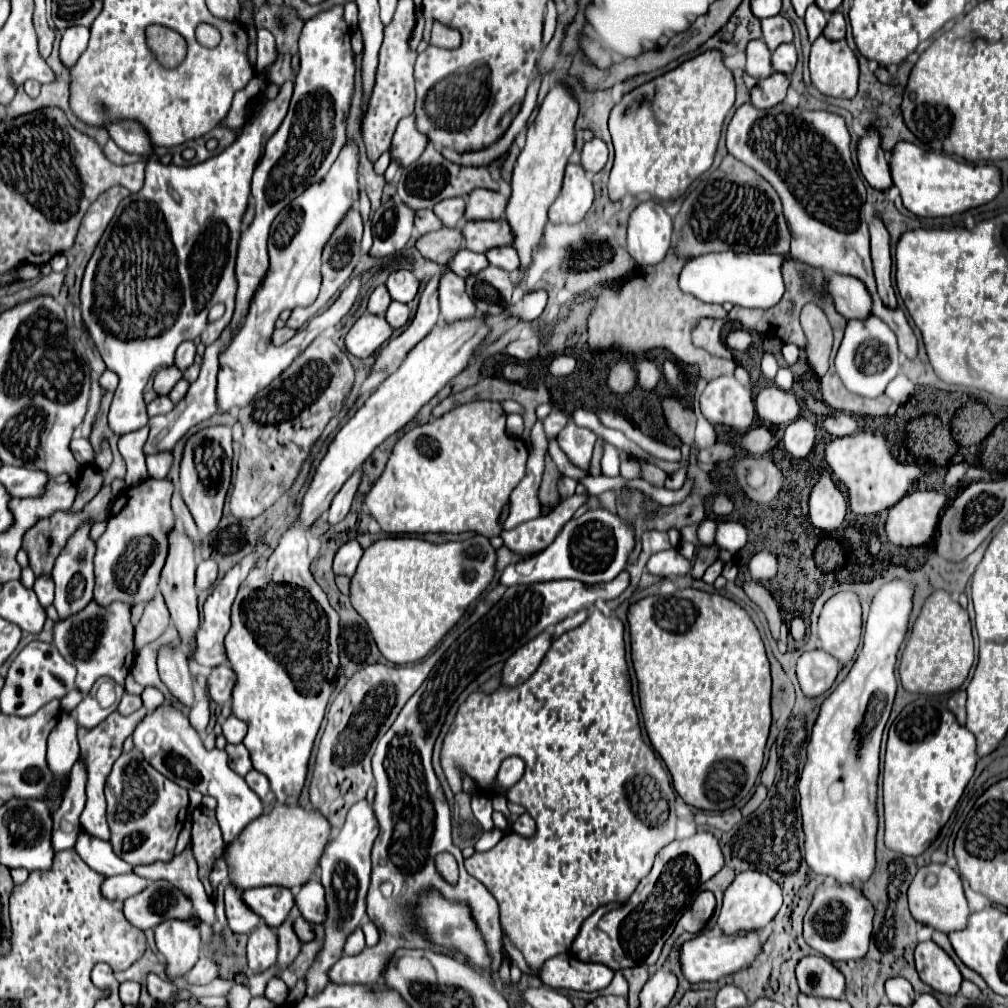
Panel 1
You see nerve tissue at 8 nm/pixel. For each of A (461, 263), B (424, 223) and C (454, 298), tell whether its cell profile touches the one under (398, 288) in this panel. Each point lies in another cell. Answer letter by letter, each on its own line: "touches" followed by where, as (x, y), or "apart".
A: apart
B: apart
C: apart

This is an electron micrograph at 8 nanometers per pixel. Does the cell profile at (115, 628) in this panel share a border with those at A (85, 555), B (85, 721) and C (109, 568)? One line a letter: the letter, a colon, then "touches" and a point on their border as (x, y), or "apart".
A: touches (76, 612)
B: touches (95, 682)
C: touches (111, 602)

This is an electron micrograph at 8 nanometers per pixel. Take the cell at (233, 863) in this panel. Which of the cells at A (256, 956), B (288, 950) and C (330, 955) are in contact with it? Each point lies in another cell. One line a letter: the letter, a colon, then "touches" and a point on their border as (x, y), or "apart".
A: apart
B: apart
C: touches (322, 853)

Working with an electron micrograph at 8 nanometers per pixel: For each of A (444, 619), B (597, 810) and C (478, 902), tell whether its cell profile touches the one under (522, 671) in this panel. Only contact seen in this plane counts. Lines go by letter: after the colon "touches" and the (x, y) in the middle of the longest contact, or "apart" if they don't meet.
A: apart
B: touches (533, 672)
C: touches (526, 643)

